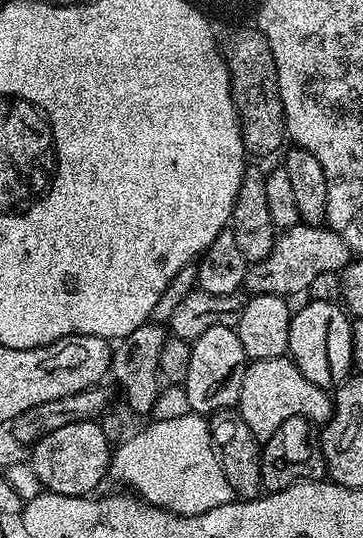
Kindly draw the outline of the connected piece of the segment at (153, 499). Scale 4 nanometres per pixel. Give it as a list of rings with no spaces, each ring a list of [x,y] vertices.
[[[185,412],[166,417],[163,421],[154,421],[144,426],[139,433],[132,434],[119,449],[117,446],[110,455],[108,474],[111,482],[119,481],[122,484],[119,486],[133,491],[149,505],[178,513],[181,517],[204,515],[204,511],[212,511],[212,507],[224,507],[224,503],[235,500],[232,487],[228,487],[228,479],[224,476],[218,450],[214,448],[214,440],[210,437],[210,421],[201,413]]]

